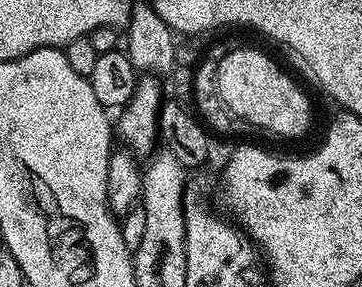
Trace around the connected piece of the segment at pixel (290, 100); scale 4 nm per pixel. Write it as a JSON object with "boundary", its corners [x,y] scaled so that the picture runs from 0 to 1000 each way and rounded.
{"boundary":[[[633,174],[613,202],[597,206],[599,220],[599,289],[605,293],[605,334],[616,334],[616,362],[644,408],[669,429],[691,425],[699,439],[713,439],[721,453],[757,453],[776,481],[820,481],[843,453],[843,422],[854,411],[854,383],[843,373],[843,328],[820,314],[809,286],[721,174]]]}

